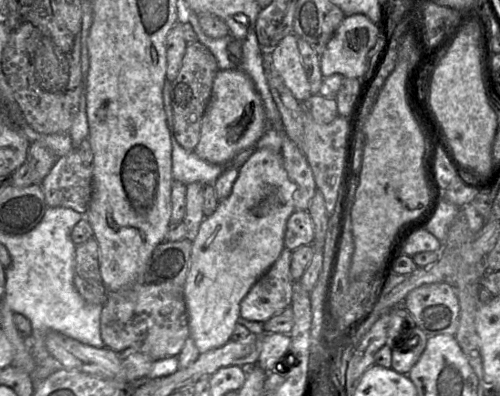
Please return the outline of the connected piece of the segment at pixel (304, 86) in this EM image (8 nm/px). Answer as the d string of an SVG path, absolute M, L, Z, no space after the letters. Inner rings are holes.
M295 33L281 39L271 52L272 64L296 100L307 104L312 94L297 41L298 37Z

